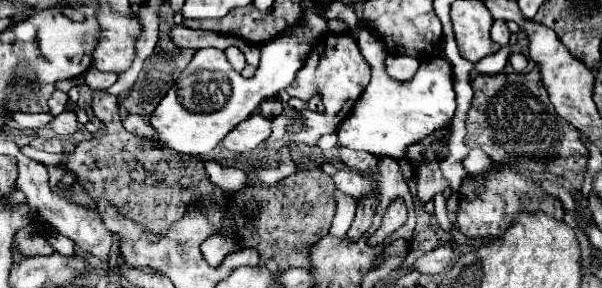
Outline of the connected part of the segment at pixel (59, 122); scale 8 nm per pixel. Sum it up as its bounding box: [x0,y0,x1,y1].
[50,112,76,136]

